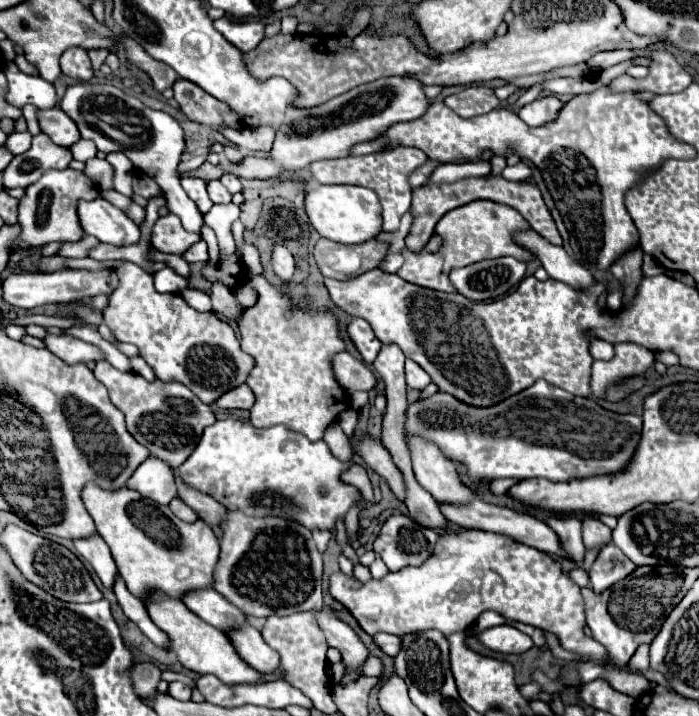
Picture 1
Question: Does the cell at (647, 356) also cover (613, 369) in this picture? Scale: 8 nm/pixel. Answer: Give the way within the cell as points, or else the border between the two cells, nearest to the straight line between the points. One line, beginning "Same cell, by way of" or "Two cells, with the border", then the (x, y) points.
Same cell, by way of (632, 351), (623, 368)

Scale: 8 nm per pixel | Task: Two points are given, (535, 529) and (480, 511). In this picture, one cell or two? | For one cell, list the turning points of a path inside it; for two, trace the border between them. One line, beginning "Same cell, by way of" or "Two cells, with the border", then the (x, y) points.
Same cell, by way of (508, 514)

